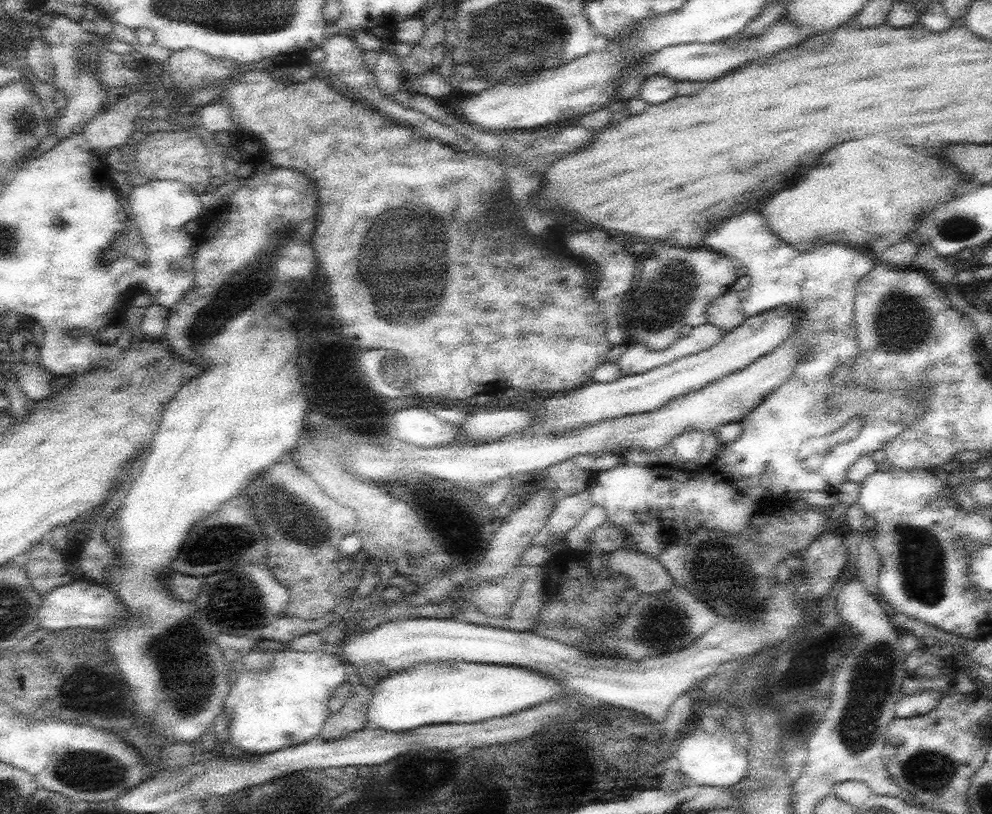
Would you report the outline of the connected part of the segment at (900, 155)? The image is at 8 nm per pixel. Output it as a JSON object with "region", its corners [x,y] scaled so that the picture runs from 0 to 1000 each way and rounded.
{"region":[[[857,172],[853,177],[845,177],[837,187],[827,194],[827,201],[819,206],[813,219],[800,231],[788,232],[778,241],[763,259],[771,268],[778,286],[788,296],[804,306],[804,311],[815,311],[827,301],[845,299],[857,303],[875,307],[882,295],[894,292],[898,301],[913,296],[919,284],[923,286],[923,270],[927,263],[943,256],[963,238],[968,229],[968,211],[960,206],[954,197],[950,197],[935,184],[917,182],[907,174],[889,174],[889,172]]]}

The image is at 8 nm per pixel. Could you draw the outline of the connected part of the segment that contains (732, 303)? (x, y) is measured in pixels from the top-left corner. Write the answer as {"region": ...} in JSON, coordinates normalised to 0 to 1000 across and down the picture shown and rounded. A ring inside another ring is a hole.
{"region":[[[736,355],[728,361],[728,365],[720,369],[713,381],[714,397],[725,400],[731,410],[742,399],[748,398],[753,389],[745,362],[744,357]]]}

